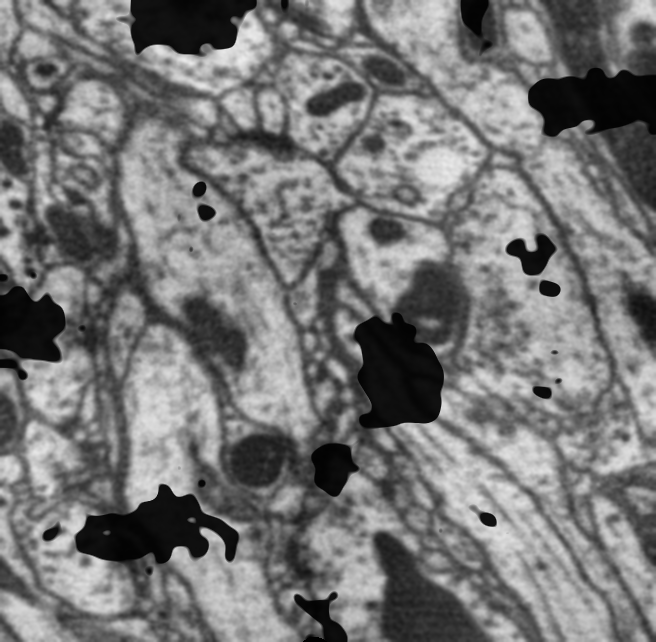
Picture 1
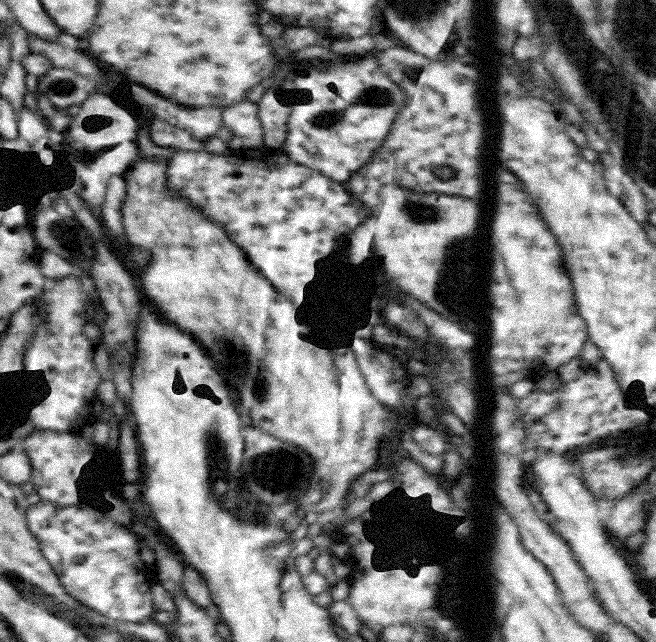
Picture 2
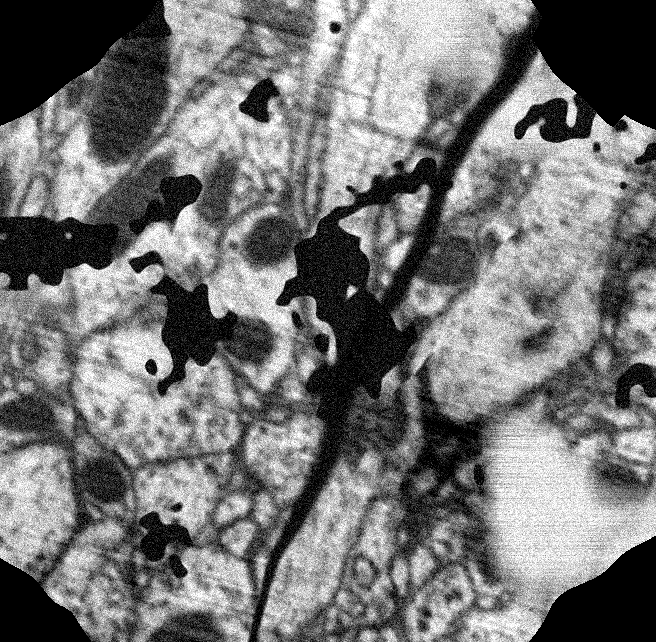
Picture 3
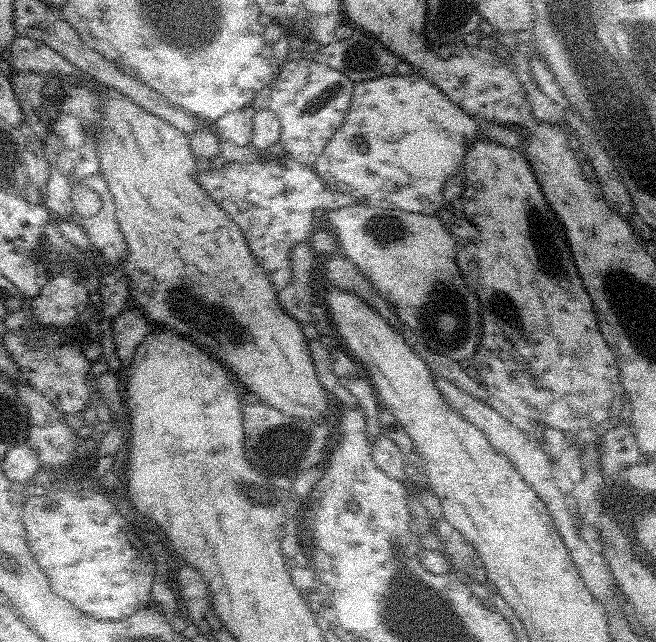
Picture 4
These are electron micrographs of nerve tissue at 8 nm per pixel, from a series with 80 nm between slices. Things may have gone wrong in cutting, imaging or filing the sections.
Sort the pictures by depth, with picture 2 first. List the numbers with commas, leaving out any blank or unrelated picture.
2, 1, 4, 3

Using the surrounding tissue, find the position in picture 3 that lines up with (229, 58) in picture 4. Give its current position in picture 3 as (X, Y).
(187, 600)

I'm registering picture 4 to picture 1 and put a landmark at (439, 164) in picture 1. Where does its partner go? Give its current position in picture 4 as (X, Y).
(425, 147)

